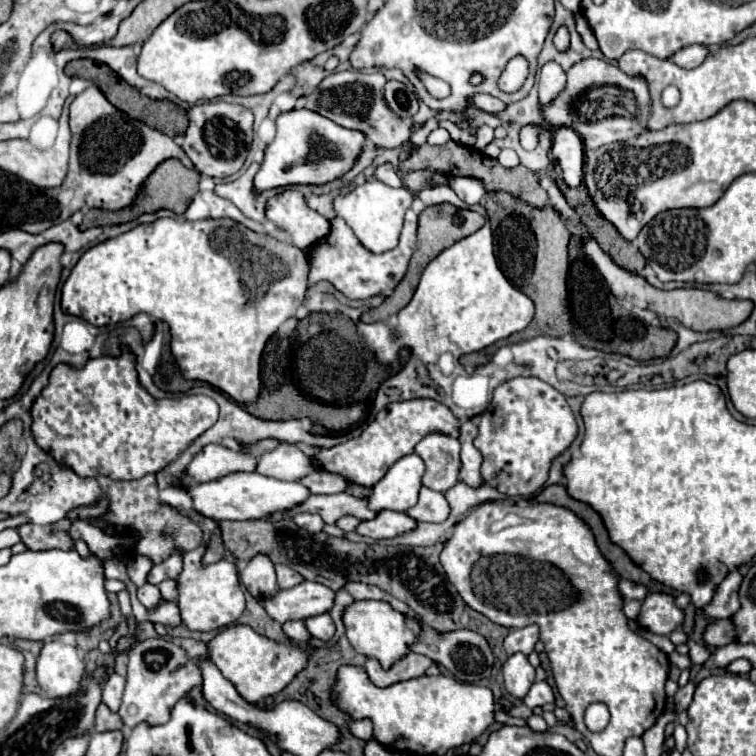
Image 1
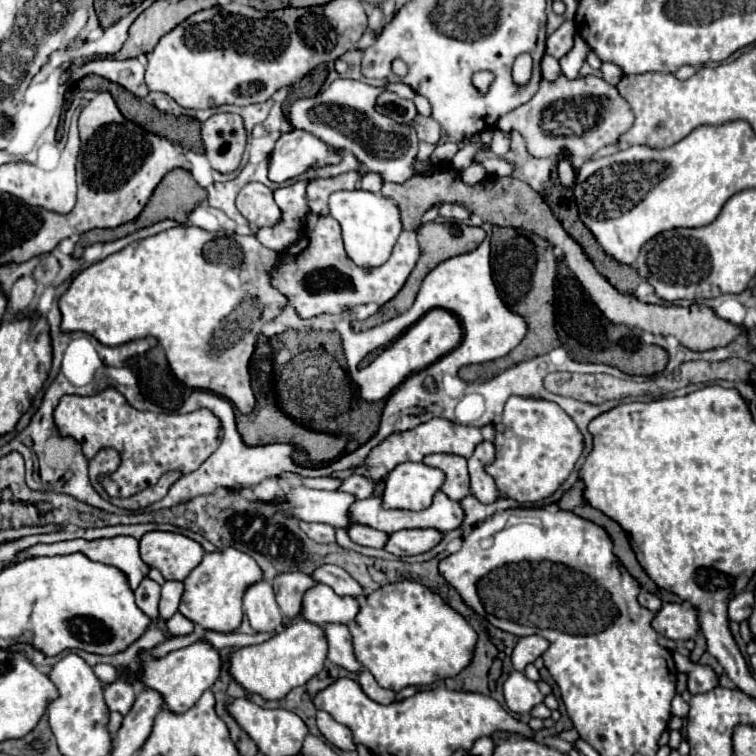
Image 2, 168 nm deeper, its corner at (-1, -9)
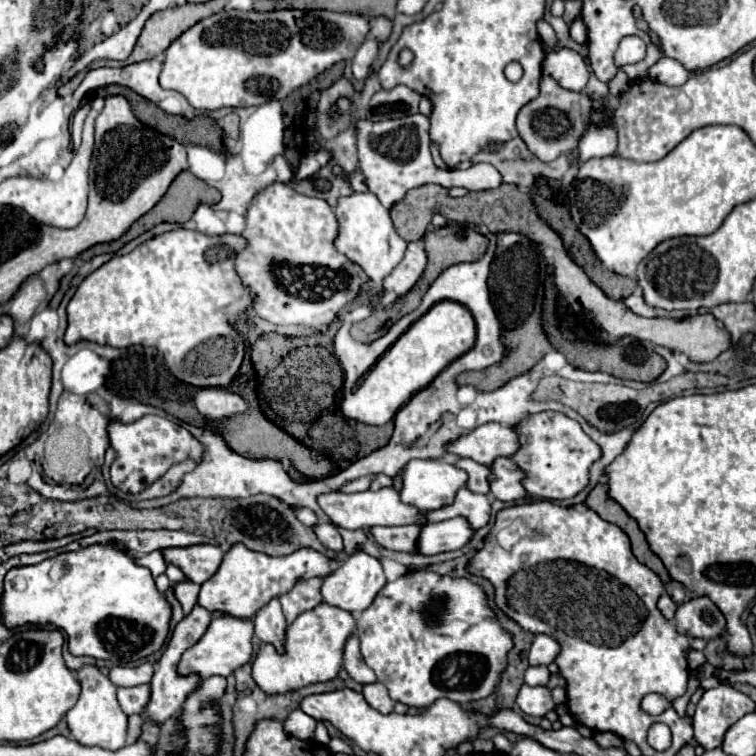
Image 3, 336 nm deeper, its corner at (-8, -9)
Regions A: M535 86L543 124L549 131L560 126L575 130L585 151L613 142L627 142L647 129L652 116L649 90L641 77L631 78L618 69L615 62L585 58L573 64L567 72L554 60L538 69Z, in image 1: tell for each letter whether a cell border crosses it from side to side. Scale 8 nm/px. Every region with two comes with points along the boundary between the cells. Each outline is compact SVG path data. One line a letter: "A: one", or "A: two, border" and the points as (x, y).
A: two, border (566, 72), (564, 87), (541, 108)

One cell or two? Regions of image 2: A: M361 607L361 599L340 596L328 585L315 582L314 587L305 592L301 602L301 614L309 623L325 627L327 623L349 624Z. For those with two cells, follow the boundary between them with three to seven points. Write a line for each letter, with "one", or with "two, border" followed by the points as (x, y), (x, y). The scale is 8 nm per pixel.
A: one

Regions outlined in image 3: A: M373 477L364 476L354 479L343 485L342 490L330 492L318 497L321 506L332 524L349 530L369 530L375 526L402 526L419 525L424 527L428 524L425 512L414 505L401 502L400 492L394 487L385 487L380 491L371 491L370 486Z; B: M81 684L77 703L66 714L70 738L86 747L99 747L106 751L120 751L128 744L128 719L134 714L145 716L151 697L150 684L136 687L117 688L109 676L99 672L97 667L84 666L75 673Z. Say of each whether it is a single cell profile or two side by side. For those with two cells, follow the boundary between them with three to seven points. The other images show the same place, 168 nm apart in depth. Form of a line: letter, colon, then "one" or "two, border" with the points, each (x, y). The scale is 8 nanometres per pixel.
A: two, border (341, 490), (344, 492), (369, 490)
B: two, border (118, 688), (116, 690), (118, 704), (128, 716)

